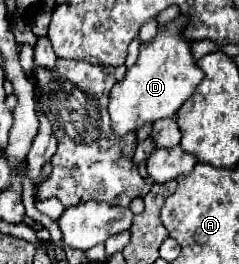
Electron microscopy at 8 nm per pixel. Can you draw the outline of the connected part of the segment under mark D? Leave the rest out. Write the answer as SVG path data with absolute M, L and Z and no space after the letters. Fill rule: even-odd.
M179 16L177 20L167 24L165 30L159 30L157 38L151 44L139 48L139 58L133 68L127 70L125 78L113 86L109 116L115 136L125 136L143 128L145 124L175 116L185 100L195 92L197 84L203 80L203 72L197 68L191 56L189 42L181 36L183 26L185 18Z

